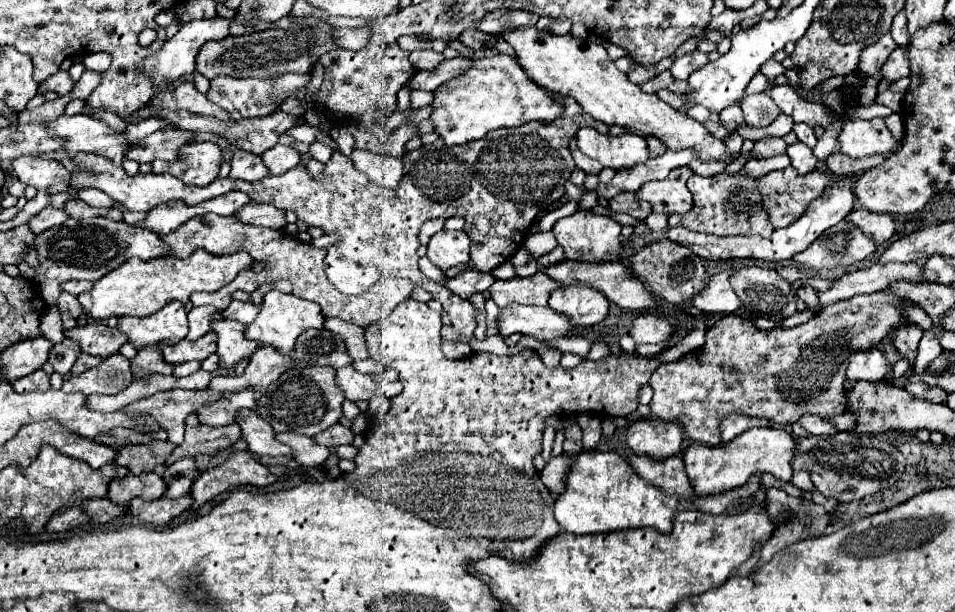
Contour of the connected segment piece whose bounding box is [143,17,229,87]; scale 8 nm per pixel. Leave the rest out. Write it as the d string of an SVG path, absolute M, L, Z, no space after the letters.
M223 17L189 21L189 23L181 25L179 33L177 33L173 39L169 39L169 41L163 45L161 51L157 51L155 55L151 55L151 57L143 63L143 71L155 79L155 85L157 85L157 87L159 87L165 79L177 81L181 75L195 71L195 57L197 57L199 49L201 49L207 41L219 41L219 39L225 39L227 35L229 35L229 21L223 19Z

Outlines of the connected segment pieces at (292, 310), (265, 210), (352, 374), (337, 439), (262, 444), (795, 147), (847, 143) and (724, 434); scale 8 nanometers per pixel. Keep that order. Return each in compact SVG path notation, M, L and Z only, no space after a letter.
M269 291L265 295L265 301L261 305L261 311L253 323L247 325L245 337L253 339L261 345L271 345L283 353L291 351L295 347L295 339L305 331L305 329L323 329L325 317L321 315L321 307L313 301L299 299L295 295L285 295L281 291Z
M247 203L243 209L235 211L235 219L249 223L249 225L271 227L271 229L283 229L287 225L285 213L273 205L251 205L251 203Z
M351 365L337 369L337 385L349 401L369 401L379 391L375 375L359 373Z
M337 423L337 425L321 431L321 433L315 435L313 439L315 439L315 443L319 443L319 445L325 445L325 447L329 447L329 449L335 449L335 447L339 447L339 445L349 445L349 443L353 441L353 431L351 431L349 427L343 427L341 423Z
M243 409L235 417L235 423L241 427L243 439L249 445L249 451L255 455L291 455L291 449L275 439L275 431L265 423L255 409Z
M793 143L787 147L787 155L791 159L791 165L797 169L799 175L807 173L807 171L813 171L817 167L817 159L813 155L813 151L805 145L805 143Z
M845 119L837 141L839 149L855 159L877 153L889 157L895 145L895 139L883 119Z
M739 413L729 415L727 419L723 419L723 423L719 425L719 429L721 429L722 444L729 443L729 441L735 439L737 435L741 435L743 431L751 429L751 417L739 415Z

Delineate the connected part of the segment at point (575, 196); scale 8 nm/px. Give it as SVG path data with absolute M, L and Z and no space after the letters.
M567 181L565 183L565 197L567 199L573 199L573 201L579 201L583 195L587 193L587 189L585 189L585 185L581 185L581 187L577 187L577 185L573 185L571 181Z

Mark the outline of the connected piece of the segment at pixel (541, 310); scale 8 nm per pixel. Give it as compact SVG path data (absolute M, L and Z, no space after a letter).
M511 303L511 307L503 307L495 323L497 323L497 335L501 337L521 333L521 335L531 335L539 341L567 337L571 335L573 329L563 315L557 315L549 307L531 307L519 303Z

